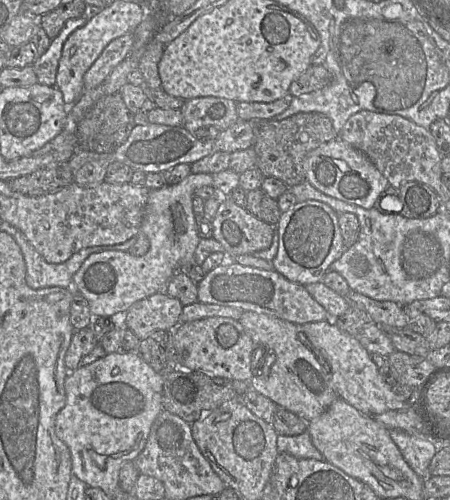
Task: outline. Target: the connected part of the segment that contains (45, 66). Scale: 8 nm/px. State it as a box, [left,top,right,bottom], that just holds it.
[32,17,86,87]

